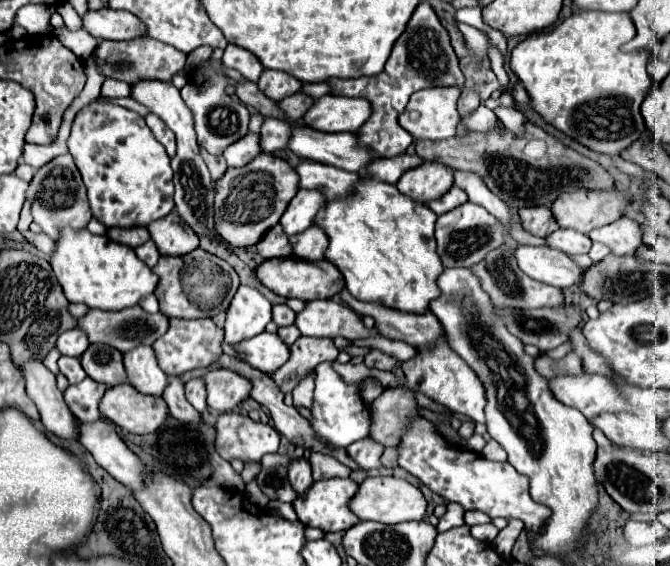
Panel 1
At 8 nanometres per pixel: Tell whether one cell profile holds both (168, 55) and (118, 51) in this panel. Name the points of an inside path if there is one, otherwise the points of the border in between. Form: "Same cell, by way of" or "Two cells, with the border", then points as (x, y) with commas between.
Same cell, by way of (144, 56)

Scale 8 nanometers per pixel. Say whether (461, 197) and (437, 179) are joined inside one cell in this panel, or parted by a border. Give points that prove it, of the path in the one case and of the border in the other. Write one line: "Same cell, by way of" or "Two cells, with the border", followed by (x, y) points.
Two cells, with the border (429, 205), (430, 202), (445, 196), (455, 183)

